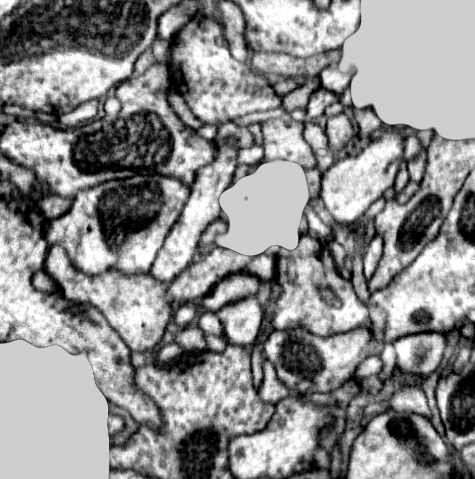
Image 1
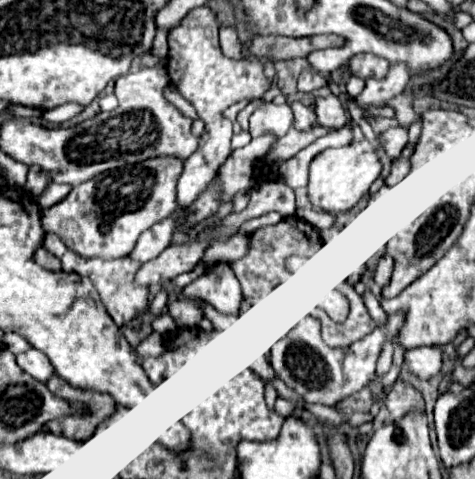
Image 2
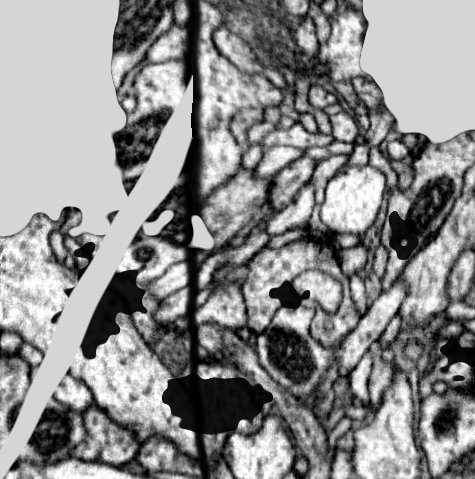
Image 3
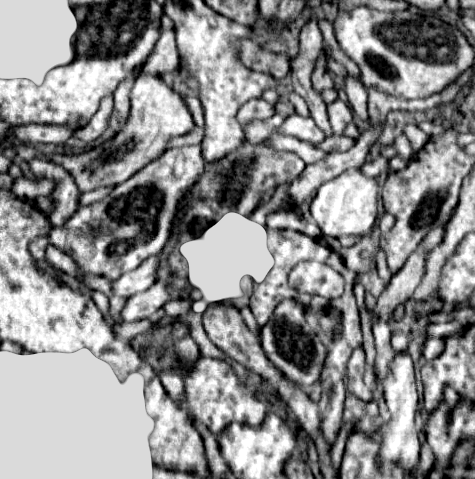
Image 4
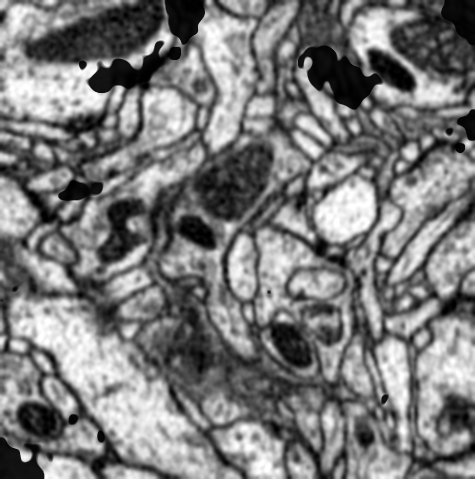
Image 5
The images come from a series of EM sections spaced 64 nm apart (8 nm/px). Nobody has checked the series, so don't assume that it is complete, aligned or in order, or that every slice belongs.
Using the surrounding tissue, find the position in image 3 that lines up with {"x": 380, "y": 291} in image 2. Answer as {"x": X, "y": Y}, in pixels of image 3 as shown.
{"x": 371, "y": 280}

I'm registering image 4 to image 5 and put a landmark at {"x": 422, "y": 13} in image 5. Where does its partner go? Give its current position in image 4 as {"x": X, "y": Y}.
{"x": 413, "y": 9}

